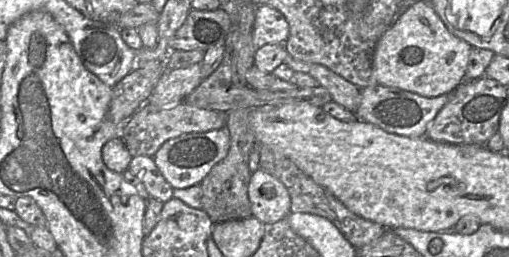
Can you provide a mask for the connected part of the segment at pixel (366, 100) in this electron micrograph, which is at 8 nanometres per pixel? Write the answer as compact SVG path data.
M376 85L360 88L361 103L356 111L359 120L374 124L382 130L405 137L424 137L431 121L450 101L452 92L437 97L424 97L398 88Z

